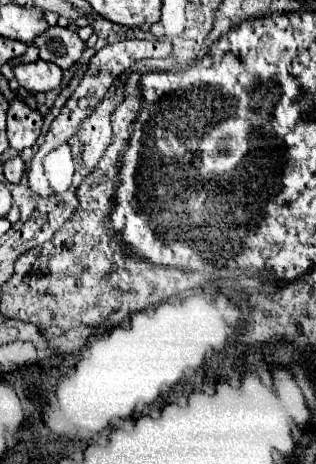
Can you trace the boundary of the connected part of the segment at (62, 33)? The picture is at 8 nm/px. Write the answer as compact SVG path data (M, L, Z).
M52 26L38 34L32 44L38 48L38 56L42 60L56 62L62 70L68 70L84 50L84 42L78 38L78 34L60 26Z

